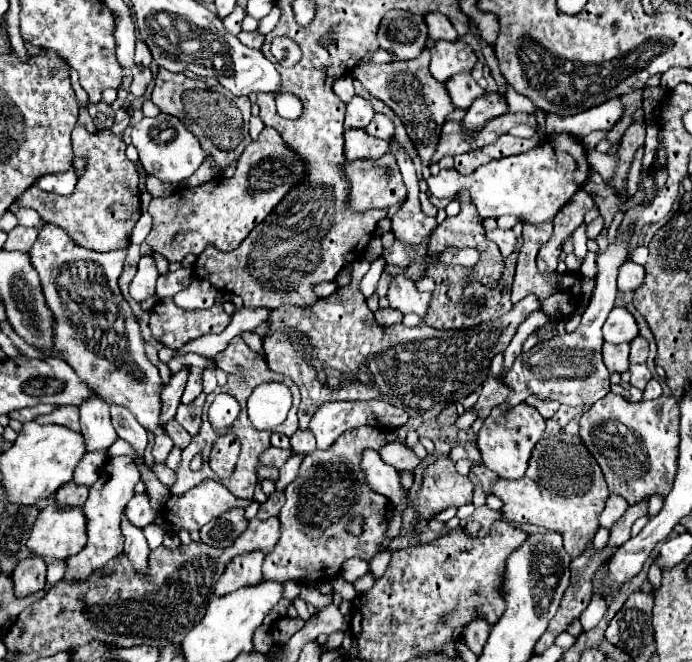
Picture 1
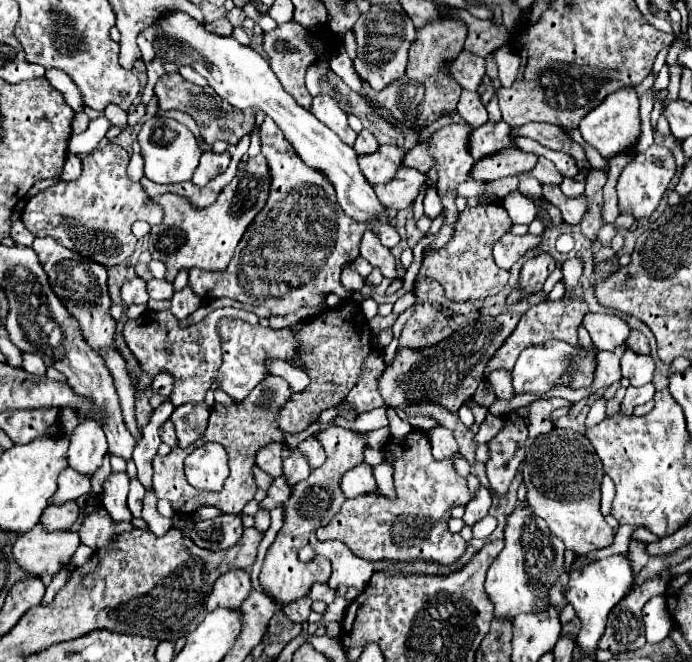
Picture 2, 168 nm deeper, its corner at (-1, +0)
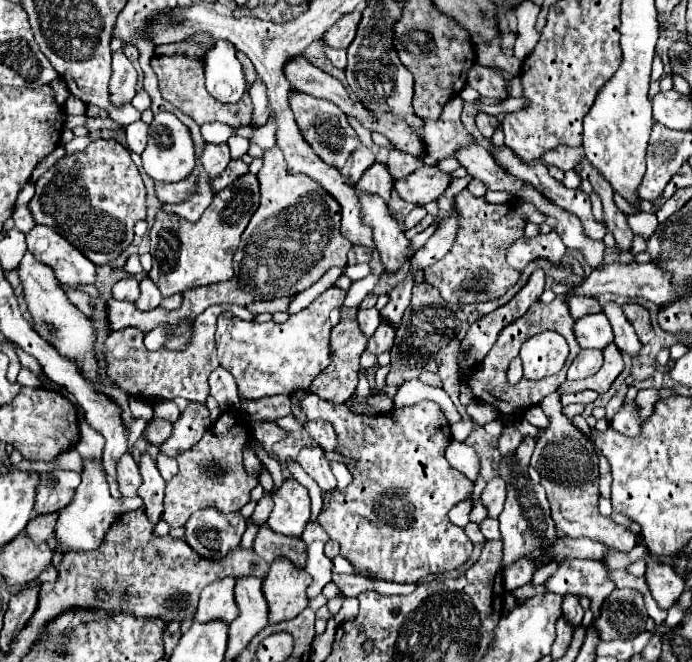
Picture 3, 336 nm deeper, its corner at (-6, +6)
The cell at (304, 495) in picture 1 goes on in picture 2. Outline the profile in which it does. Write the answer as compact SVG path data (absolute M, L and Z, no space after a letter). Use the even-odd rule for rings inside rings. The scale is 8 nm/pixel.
M333 426L333 428L327 428L327 430L317 434L321 446L327 452L327 460L321 468L313 470L307 480L293 486L293 492L291 492L289 500L283 504L283 508L285 508L283 528L279 530L271 548L267 550L265 564L263 564L261 574L259 574L259 580L261 580L263 588L273 596L275 602L287 604L287 602L299 600L299 598L307 596L309 588L315 582L327 582L329 580L331 562L327 558L317 556L309 562L301 562L297 554L303 546L309 544L309 534L313 530L317 530L319 526L325 526L325 522L329 522L337 514L337 510L341 510L343 502L347 500L343 490L341 490L343 474L347 470L351 470L355 464L363 462L365 448L369 448L369 446L371 448L381 448L389 440L389 436L391 436L389 428L379 428L379 430L359 434L355 430L347 430L347 428L341 428L341 426Z

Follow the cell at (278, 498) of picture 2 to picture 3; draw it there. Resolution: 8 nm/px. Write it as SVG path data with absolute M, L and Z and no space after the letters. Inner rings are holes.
M266 494L264 498L260 498L260 500L258 500L258 504L256 504L256 508L254 508L252 516L248 518L248 522L256 524L256 526L262 526L262 524L266 522L266 518L268 518L268 514L270 514L272 506L274 506L272 496L270 496L270 494Z

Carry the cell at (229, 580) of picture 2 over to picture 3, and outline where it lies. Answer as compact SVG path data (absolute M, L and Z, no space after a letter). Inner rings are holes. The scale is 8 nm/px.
M234 578L216 580L206 590L202 590L194 622L204 624L210 620L226 620L230 624L236 616L238 608L234 602Z

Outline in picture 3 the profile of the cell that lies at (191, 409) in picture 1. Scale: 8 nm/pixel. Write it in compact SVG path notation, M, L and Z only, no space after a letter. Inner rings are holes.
M190 402L176 420L172 436L164 444L160 444L160 452L168 458L176 458L180 452L192 448L210 426L212 422L208 418L208 408L200 402Z

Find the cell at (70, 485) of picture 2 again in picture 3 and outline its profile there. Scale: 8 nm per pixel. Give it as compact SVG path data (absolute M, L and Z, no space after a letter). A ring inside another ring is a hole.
M68 470L42 472L34 502L34 512L36 514L58 512L72 500L78 484L80 484L78 472L68 472Z

